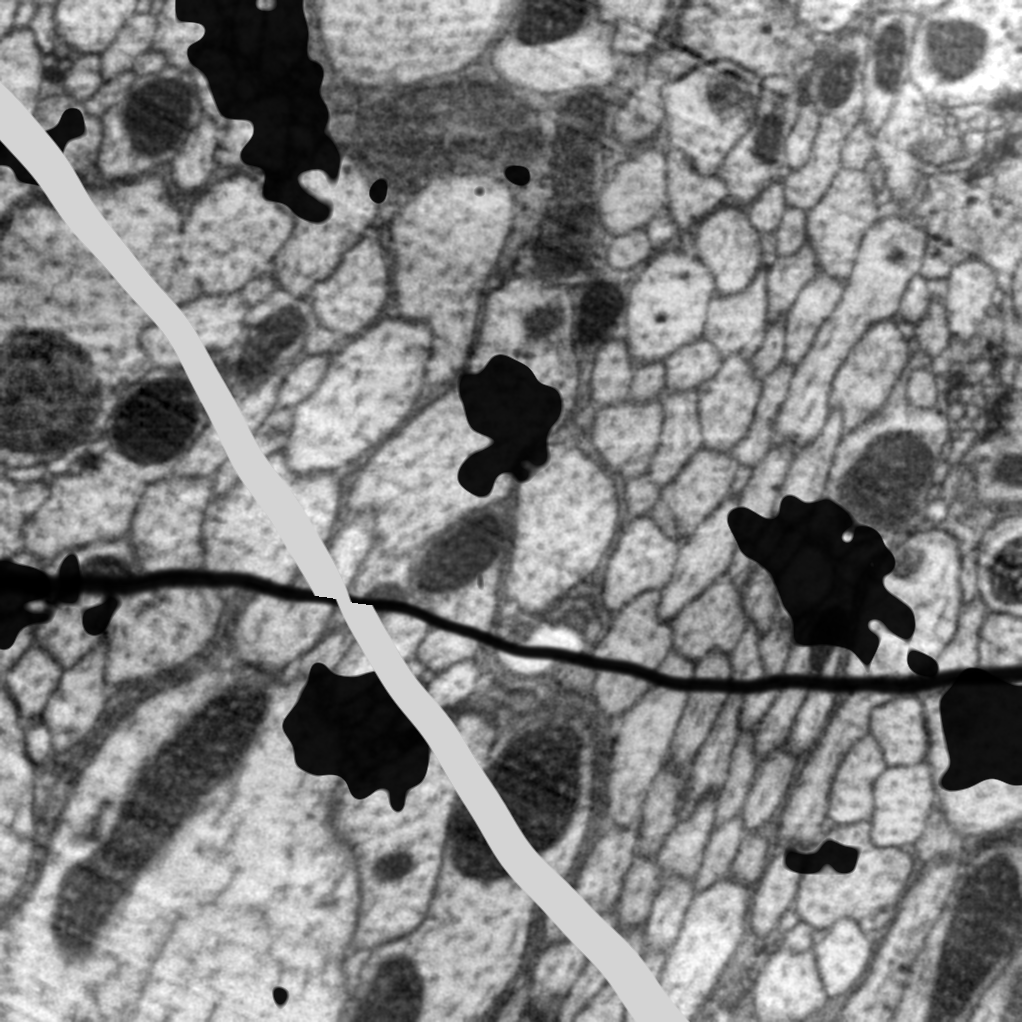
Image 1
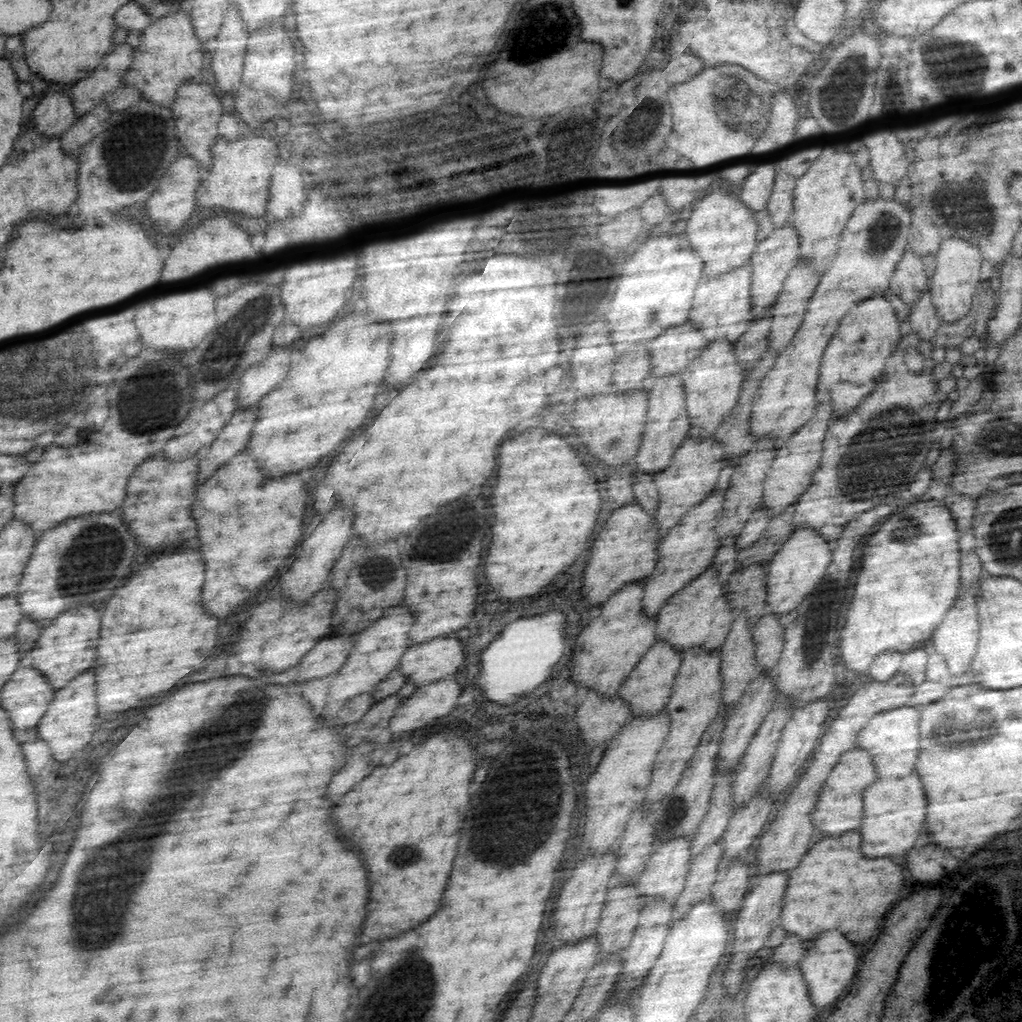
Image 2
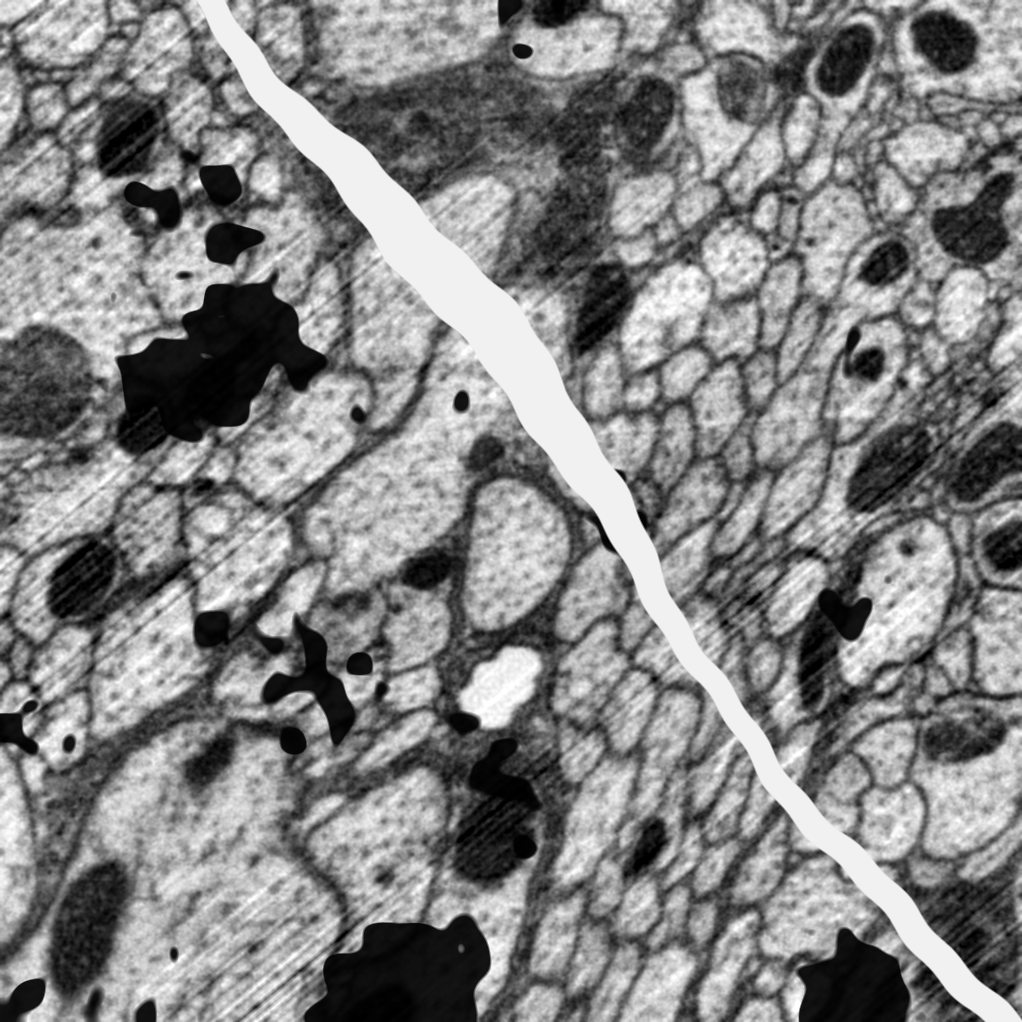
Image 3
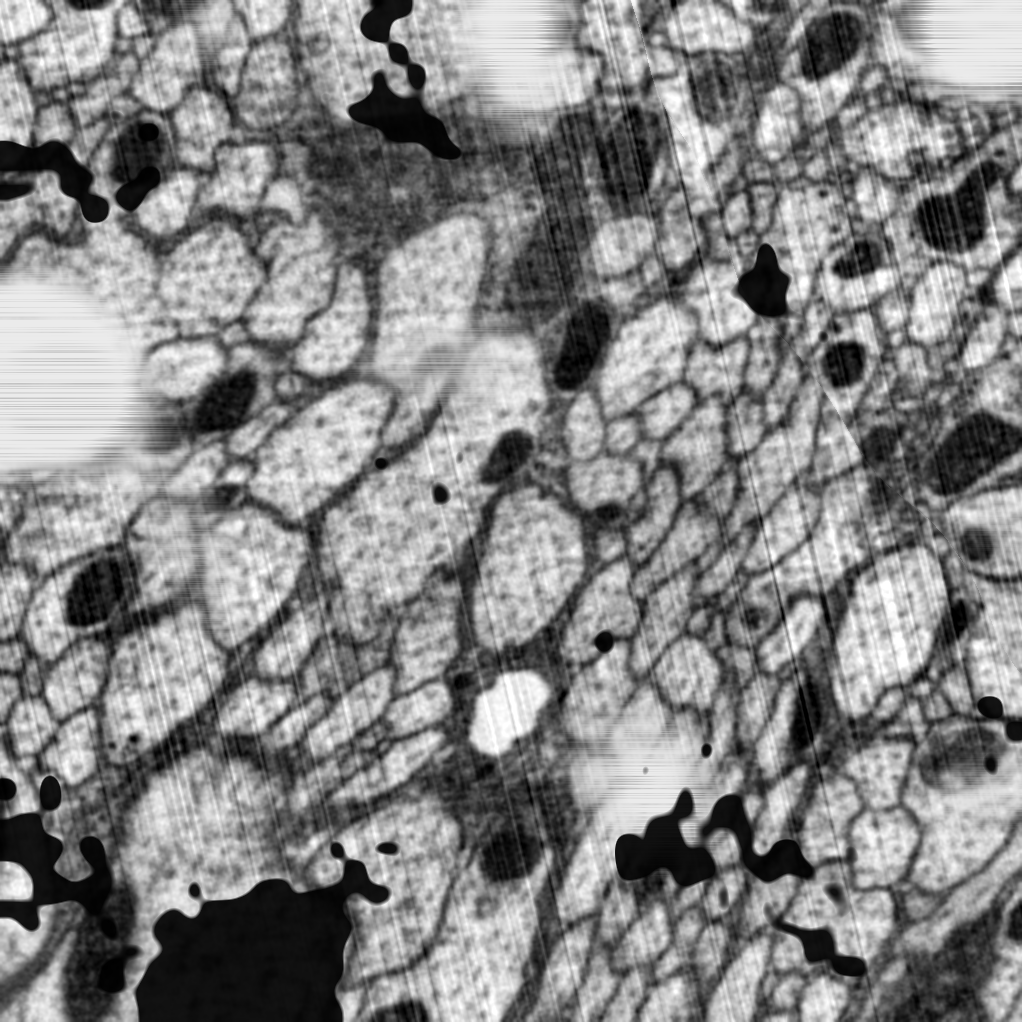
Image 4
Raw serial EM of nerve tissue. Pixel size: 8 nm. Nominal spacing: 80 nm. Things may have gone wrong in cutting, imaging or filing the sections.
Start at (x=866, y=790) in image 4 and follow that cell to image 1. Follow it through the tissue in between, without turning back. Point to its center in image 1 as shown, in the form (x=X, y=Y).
(x=901, y=728)

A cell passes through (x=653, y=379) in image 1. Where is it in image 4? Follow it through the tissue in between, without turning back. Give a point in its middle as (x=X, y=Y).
(x=623, y=434)

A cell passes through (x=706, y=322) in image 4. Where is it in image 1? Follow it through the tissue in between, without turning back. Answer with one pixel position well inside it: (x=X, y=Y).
(x=729, y=244)

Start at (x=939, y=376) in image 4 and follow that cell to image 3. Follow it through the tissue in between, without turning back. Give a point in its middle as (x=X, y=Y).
(x=935, y=355)

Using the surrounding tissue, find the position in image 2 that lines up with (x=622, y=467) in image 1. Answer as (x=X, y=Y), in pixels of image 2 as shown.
(x=610, y=447)

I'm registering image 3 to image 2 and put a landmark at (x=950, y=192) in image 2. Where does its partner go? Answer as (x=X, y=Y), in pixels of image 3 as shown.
(x=958, y=219)

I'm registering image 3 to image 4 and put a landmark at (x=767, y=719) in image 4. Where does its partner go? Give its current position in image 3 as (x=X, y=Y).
(x=766, y=697)

